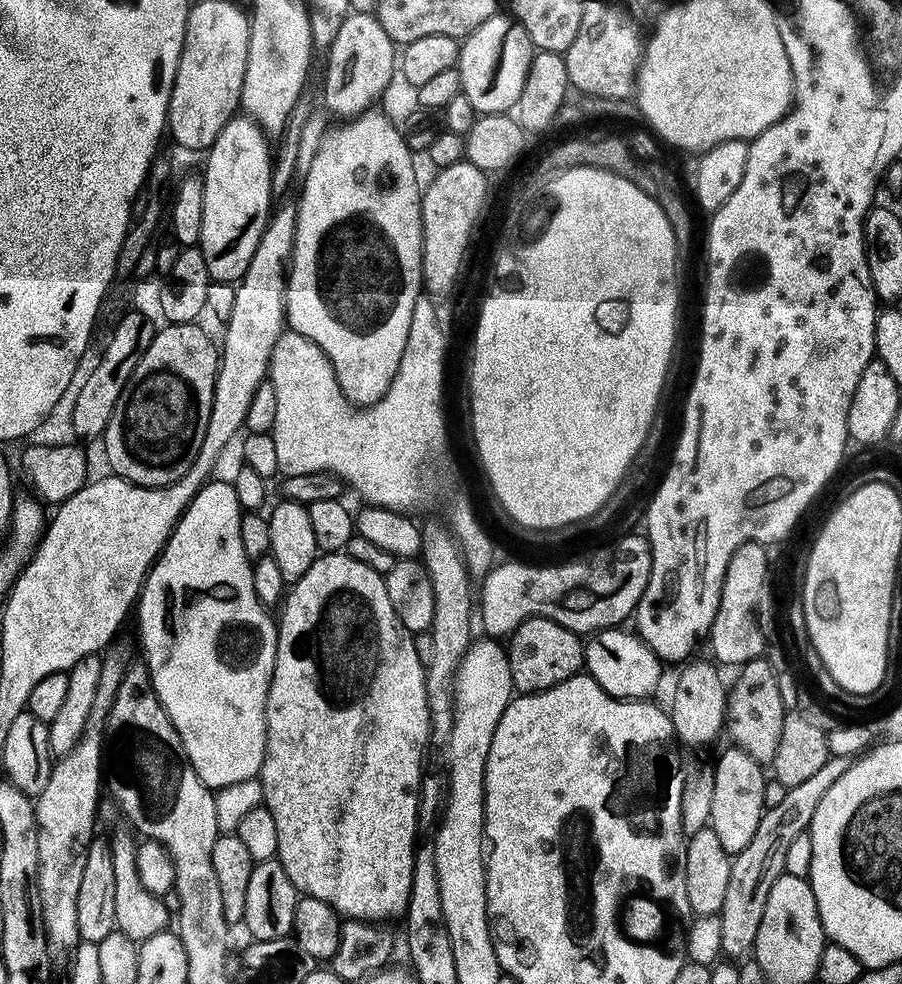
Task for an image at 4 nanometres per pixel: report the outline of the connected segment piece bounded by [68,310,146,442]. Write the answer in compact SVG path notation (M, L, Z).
M128 310L128 313L117 322L104 344L104 353L100 361L92 368L92 373L85 378L75 389L76 401L72 404L72 413L68 420L72 423L72 432L77 441L92 440L103 437L106 426L110 420L110 414L120 397L120 391L126 386L130 374L134 370L136 361L142 351L142 339L140 335L144 332L145 317L140 312Z

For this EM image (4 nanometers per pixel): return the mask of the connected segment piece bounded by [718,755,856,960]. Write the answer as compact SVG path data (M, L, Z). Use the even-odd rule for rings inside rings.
M829 755L824 766L805 782L799 783L785 791L778 805L767 807L758 827L750 838L750 845L738 852L732 859L729 885L726 886L723 908L718 914L722 922L722 954L729 959L736 960L745 957L754 947L761 925L766 899L774 882L785 873L786 855L788 847L799 834L807 831L812 824L814 812L818 802L823 798L826 790L850 770L856 761L852 755Z

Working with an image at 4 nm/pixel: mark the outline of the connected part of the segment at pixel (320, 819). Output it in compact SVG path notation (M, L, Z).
M333 552L331 554L317 555L316 561L313 562L306 570L306 574L302 574L302 578L298 578L287 589L286 595L282 600L282 609L284 613L278 616L278 631L276 633L276 661L274 662L274 674L272 681L268 687L268 705L264 713L266 714L266 742L264 743L264 761L260 767L259 781L264 788L263 807L270 810L270 814L274 814L274 822L278 829L278 850L275 859L279 860L282 870L286 870L286 874L290 878L290 882L294 882L297 893L313 896L314 898L322 898L322 902L326 902L339 912L341 917L350 920L370 920L373 922L392 922L395 916L403 917L408 911L408 899L412 890L412 879L414 878L414 858L416 857L416 849L418 847L418 839L416 840L416 832L418 833L418 806L420 805L420 778L422 775L422 765L426 760L426 749L430 744L430 710L426 706L426 682L424 681L425 665L420 663L418 658L418 650L414 650L413 633L408 632L398 618L398 614L394 614L394 606L390 606L390 594L386 594L386 582L383 575L375 572L370 566L363 562L356 561L354 558L345 555L344 552Z

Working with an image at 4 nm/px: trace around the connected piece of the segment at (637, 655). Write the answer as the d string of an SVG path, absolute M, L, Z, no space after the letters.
M617 626L591 633L584 640L584 668L587 675L592 676L602 690L606 690L606 694L619 700L648 700L655 697L652 695L660 684L662 661L641 636L626 629Z

